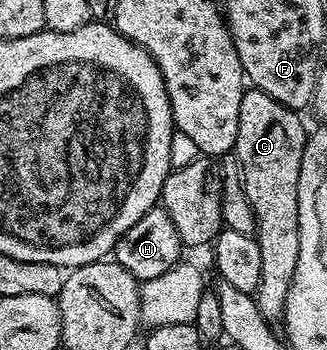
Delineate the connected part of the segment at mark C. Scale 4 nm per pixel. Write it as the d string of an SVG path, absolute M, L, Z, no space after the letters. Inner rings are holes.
M251 87L241 99L241 111L237 119L237 143L234 147L235 158L243 168L245 195L253 207L255 216L255 242L261 247L261 283L253 295L257 307L265 320L278 322L285 311L289 287L293 283L293 271L297 271L297 251L301 248L301 235L297 223L297 178L301 175L301 155L309 129L303 126L298 112L273 100L265 91Z

